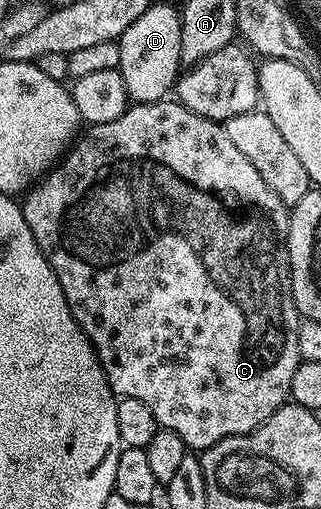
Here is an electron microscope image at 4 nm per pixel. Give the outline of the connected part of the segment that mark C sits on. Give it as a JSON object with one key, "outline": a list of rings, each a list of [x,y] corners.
{"outline":[[[176,100],[138,102],[130,105],[129,109],[123,112],[123,116],[119,116],[119,120],[110,120],[107,124],[89,126],[84,133],[87,136],[87,140],[81,142],[80,149],[76,149],[76,153],[73,153],[73,157],[65,162],[63,169],[49,170],[49,172],[24,195],[23,201],[21,202],[21,211],[27,220],[27,228],[31,228],[31,236],[35,236],[35,244],[39,244],[43,256],[47,256],[47,260],[51,264],[51,268],[63,288],[63,296],[71,308],[71,316],[75,316],[79,328],[87,335],[90,344],[93,345],[93,351],[96,352],[97,359],[101,362],[102,368],[105,369],[105,375],[111,384],[113,393],[116,394],[118,398],[143,400],[143,404],[147,404],[147,408],[151,408],[151,412],[155,415],[158,427],[163,430],[175,432],[175,436],[179,436],[179,440],[183,440],[185,447],[193,452],[206,450],[215,444],[219,444],[219,440],[246,434],[255,428],[259,428],[259,424],[266,422],[279,407],[286,405],[286,403],[290,401],[289,389],[291,388],[291,376],[295,376],[295,368],[303,361],[301,353],[299,352],[299,324],[303,319],[301,313],[295,308],[295,300],[291,292],[291,280],[289,279],[287,236],[289,235],[290,207],[285,206],[283,200],[279,200],[279,196],[275,196],[275,192],[271,192],[271,188],[267,188],[263,176],[259,176],[258,170],[247,161],[247,156],[243,156],[243,152],[239,152],[239,148],[235,148],[235,143],[227,136],[227,132],[222,123],[212,122],[210,118],[199,116]]]}

